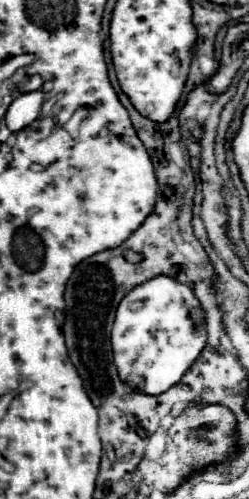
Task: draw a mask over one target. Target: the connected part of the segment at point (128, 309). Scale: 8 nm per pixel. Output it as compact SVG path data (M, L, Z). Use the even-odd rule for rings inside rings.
M155 276L121 300L111 331L113 362L119 378L141 394L163 394L179 384L207 344L207 326L195 324L189 308L199 308L195 292L171 276Z

